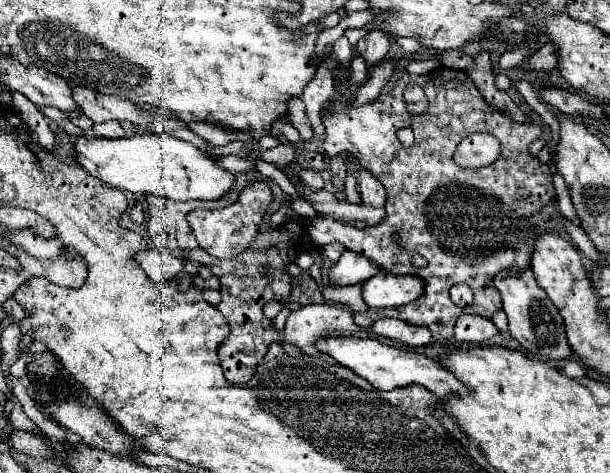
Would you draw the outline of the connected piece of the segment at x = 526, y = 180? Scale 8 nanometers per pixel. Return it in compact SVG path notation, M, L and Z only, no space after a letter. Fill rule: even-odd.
M445 66L423 76L403 74L393 90L383 94L383 102L375 100L359 108L351 108L343 102L331 104L323 116L323 124L327 130L327 156L337 156L347 150L363 168L381 180L387 190L387 216L381 224L361 230L332 218L314 218L309 221L313 244L321 248L339 242L347 250L365 254L365 258L377 262L377 266L389 274L413 274L425 280L425 294L411 302L411 320L405 322L427 326L435 340L439 340L439 336L451 340L453 326L461 314L477 314L493 320L493 314L503 306L497 288L487 284L499 272L521 272L531 268L537 230L529 218L555 200L551 166L541 164L529 148L543 136L543 126L511 120L483 100L467 72ZM409 82L423 88L429 108L425 114L409 116L409 126L415 130L415 144L403 148L397 130L407 126L403 88ZM473 132L489 132L501 142L501 156L487 168L471 170L453 162L455 144ZM393 234L399 234L401 246L391 242ZM413 254L425 256L429 266L413 268ZM461 282L467 284L475 296L473 304L467 308L455 306L449 298L449 288Z

